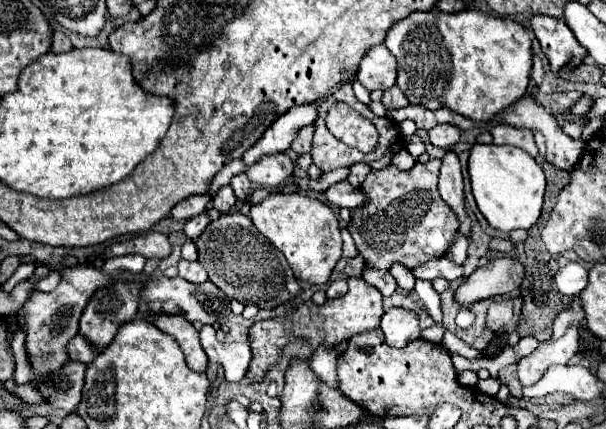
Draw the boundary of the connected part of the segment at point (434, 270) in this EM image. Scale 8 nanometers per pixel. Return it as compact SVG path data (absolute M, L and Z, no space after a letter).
M441 257L441 259L433 259L425 263L425 267L413 269L413 275L417 279L427 279L427 281L435 277L445 277L449 281L455 281L455 277L463 275L463 265L455 265L453 261L447 261L445 257Z

